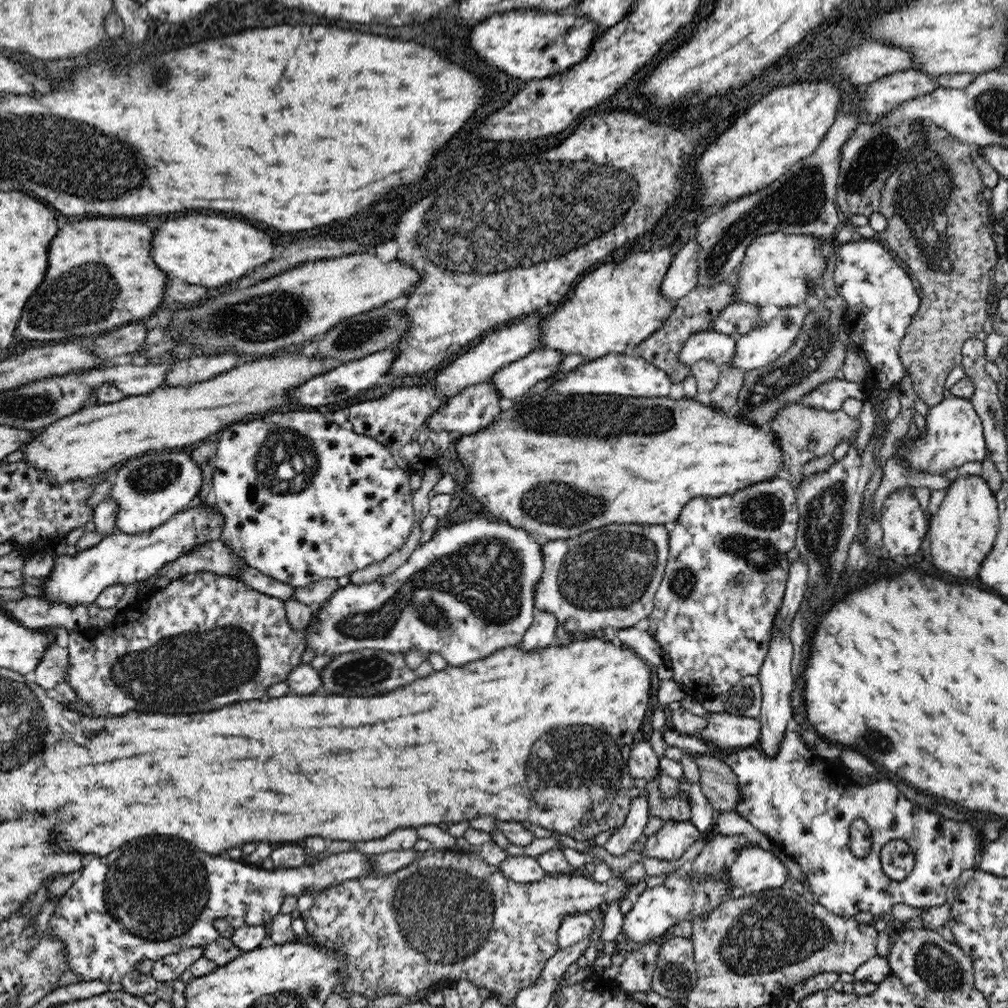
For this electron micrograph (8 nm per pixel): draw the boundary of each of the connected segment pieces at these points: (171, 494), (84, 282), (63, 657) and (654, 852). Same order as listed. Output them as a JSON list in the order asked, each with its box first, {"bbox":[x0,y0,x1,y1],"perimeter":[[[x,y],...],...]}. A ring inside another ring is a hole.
[{"bbox":[106,451,202,534],"perimeter":[[[156,451],[123,464],[111,482],[112,490],[106,500],[118,503],[114,531],[138,534],[155,529],[171,516],[195,504],[202,488],[202,469],[188,452]]]},{"bbox":[18,217,168,341],"perimeter":[[[97,217],[64,226],[48,252],[48,276],[18,322],[20,337],[72,341],[154,315],[163,302],[168,276],[152,260],[152,238],[154,230],[148,222],[120,218]]]},{"bbox":[34,642,69,689],"perimeter":[[[52,642],[44,650],[44,656],[40,658],[40,664],[34,668],[37,685],[44,689],[54,689],[56,685],[66,682],[68,667],[69,651],[67,647]]]},{"bbox":[642,820,702,860],"perimeter":[[[666,820],[658,832],[647,838],[642,855],[676,860],[701,837],[702,833],[691,820]]]}]

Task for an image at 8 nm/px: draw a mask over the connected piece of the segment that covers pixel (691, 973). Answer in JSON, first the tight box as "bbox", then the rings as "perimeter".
{"bbox":[651,937,698,1003],"perimeter":[[[672,937],[664,941],[658,949],[651,990],[676,1003],[685,1003],[698,980],[693,955],[690,939]]]}

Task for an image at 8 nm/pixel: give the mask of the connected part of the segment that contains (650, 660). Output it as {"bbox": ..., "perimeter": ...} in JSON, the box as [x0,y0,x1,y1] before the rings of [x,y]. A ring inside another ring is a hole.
{"bbox":[618,628,667,667],"perimeter":[[[626,628],[620,629],[618,637],[624,645],[630,647],[634,653],[640,655],[651,667],[660,666],[667,663],[664,649],[660,647],[654,635],[648,628]]]}

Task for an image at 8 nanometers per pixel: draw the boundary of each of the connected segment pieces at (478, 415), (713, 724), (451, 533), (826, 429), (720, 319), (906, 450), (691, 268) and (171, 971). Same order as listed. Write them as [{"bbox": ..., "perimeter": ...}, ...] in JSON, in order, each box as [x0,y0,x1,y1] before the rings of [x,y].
[{"bbox":[426,381,502,436],"perimeter":[[[492,381],[467,386],[459,395],[449,398],[446,404],[440,406],[440,410],[428,418],[426,427],[438,432],[450,431],[456,436],[476,434],[476,432],[488,428],[494,422],[494,418],[500,414],[500,400],[502,400],[502,395],[494,389]]]},{"bbox":[698,713,762,749],"perimeter":[[[712,713],[707,721],[707,728],[698,737],[711,747],[738,749],[752,747],[760,741],[762,726],[759,718]]]},{"bbox":[304,516,544,667],"perimeter":[[[484,516],[470,518],[470,520],[463,523],[455,523],[440,528],[432,537],[432,540],[429,540],[426,544],[419,545],[408,560],[394,572],[385,576],[381,583],[372,581],[371,583],[357,585],[350,582],[346,586],[338,588],[328,602],[324,602],[323,605],[318,607],[318,616],[315,616],[315,613],[313,614],[310,625],[307,627],[308,636],[304,638],[306,649],[316,651],[316,656],[322,654],[334,656],[364,648],[383,650],[392,654],[399,652],[404,655],[406,652],[410,652],[410,650],[418,650],[426,657],[430,656],[430,654],[440,654],[448,665],[460,667],[468,664],[470,661],[486,658],[490,656],[490,653],[496,652],[496,650],[517,646],[522,642],[526,630],[530,628],[530,624],[534,620],[536,611],[536,607],[534,607],[534,602],[536,602],[536,599],[534,599],[536,582],[540,582],[542,574],[544,574],[542,542],[542,539],[537,538],[524,529],[512,527],[506,521],[488,520]]]},{"bbox":[772,402,861,489],"perimeter":[[[802,402],[784,405],[772,418],[772,430],[778,436],[778,443],[784,453],[784,462],[788,466],[787,478],[797,489],[799,482],[804,478],[804,465],[818,456],[830,454],[842,440],[849,440],[859,432],[861,422],[858,418],[849,416],[842,409],[828,412],[821,408],[812,408]]]},{"bbox":[708,303,762,336],"perimeter":[[[732,303],[726,306],[714,320],[708,331],[716,331],[720,334],[736,334],[742,336],[755,330],[758,322],[762,320],[761,307],[748,303]]]},{"bbox":[891,396,988,475],"perimeter":[[[953,396],[944,398],[940,404],[926,410],[926,432],[908,440],[905,446],[896,448],[891,463],[900,469],[927,471],[930,475],[942,475],[951,468],[958,468],[966,462],[982,462],[988,456],[983,435],[983,426],[972,401]]]},{"bbox":[660,240,700,301],"perimeter":[[[697,240],[687,242],[672,258],[672,265],[660,286],[660,293],[670,301],[677,301],[688,294],[698,282],[698,252],[700,245]]]},{"bbox":[151,947,203,981],"perimeter":[[[203,947],[186,948],[179,954],[168,955],[161,960],[154,961],[151,975],[157,981],[178,979],[190,964],[203,958],[203,950]]]}]

